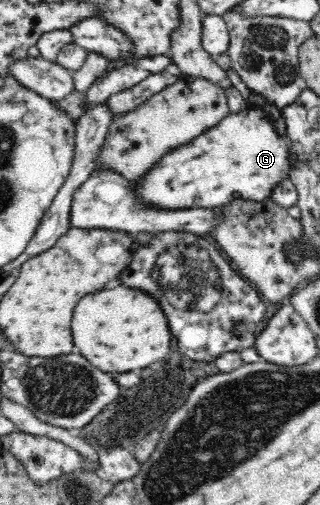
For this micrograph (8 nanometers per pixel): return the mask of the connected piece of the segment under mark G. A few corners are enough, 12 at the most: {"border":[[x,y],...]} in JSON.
{"border":[[262,108],[229,114],[133,187],[160,209],[262,201],[299,160]]}

